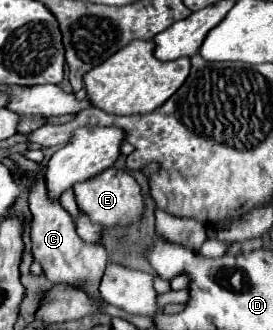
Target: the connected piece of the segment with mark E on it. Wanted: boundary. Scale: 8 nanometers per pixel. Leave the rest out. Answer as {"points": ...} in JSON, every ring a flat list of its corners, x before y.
{"points":[[109,167,107,171,101,171,99,175,87,179,83,183,75,183,73,191,75,191,75,197,77,197,79,209,83,209,91,217,91,221,95,221,103,227,135,223,143,213,141,189,139,189,137,181,123,169]]}

